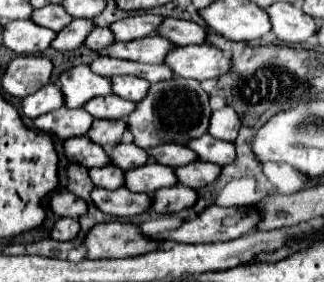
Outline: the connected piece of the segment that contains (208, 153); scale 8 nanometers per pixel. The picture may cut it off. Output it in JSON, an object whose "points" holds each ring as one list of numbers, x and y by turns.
{"points":[[209,133,193,139,191,143,187,143,187,147,197,151,199,161,211,161,211,163,217,163,221,167,229,165,235,159,235,145,229,141,215,139]]}

